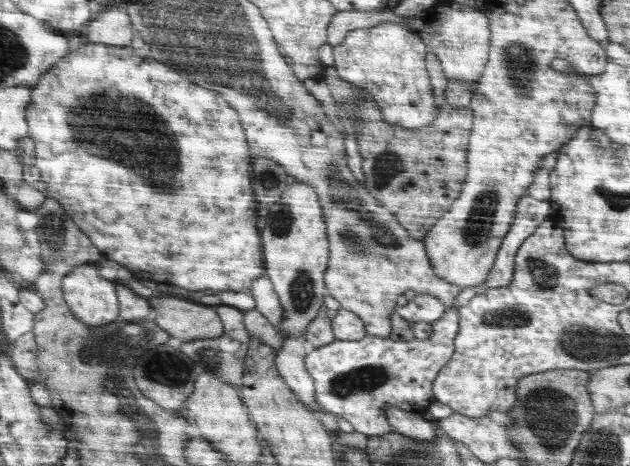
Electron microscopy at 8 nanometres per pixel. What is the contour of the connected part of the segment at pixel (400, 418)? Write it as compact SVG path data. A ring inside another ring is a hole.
M390 405L387 406L386 413L392 430L410 437L412 442L429 445L435 441L435 428L423 417L408 414L409 412Z

